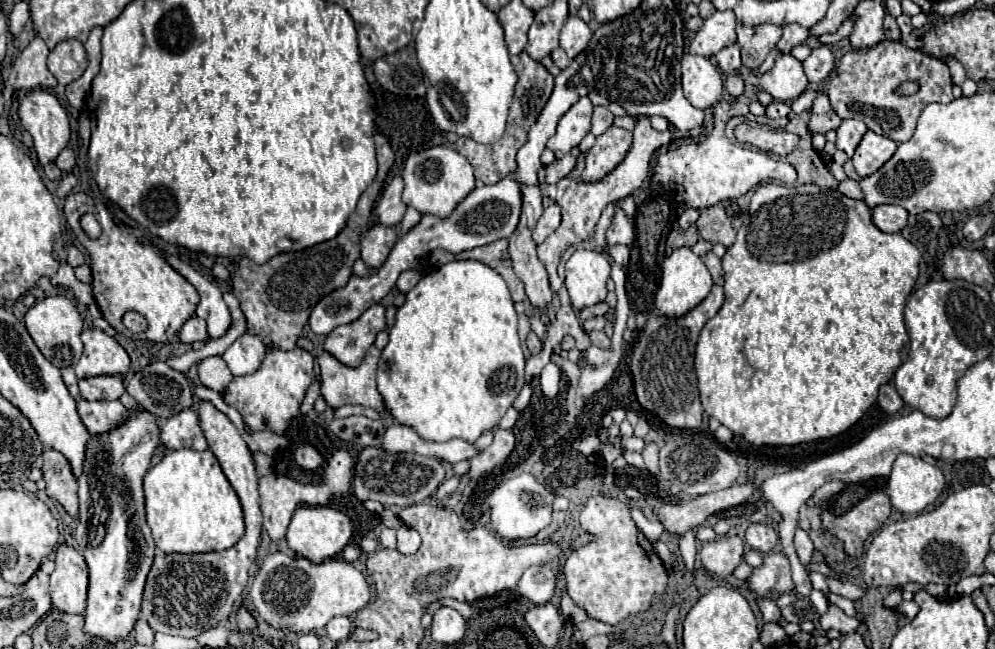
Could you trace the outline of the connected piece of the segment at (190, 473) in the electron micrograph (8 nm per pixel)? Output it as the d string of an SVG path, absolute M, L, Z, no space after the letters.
M193 448L167 452L159 464L147 470L143 490L147 524L153 532L155 546L163 552L197 554L227 550L245 532L241 502L209 448L201 452Z

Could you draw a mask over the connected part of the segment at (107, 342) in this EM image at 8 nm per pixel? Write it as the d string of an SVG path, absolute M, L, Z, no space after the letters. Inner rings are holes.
M85 330L81 340L85 350L75 364L77 378L93 378L103 374L125 376L129 372L129 356L113 336L103 330Z

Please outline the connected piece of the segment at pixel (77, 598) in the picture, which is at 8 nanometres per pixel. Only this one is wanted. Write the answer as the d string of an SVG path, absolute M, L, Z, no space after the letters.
M63 544L55 554L55 570L51 574L53 606L67 614L83 614L87 602L89 572L85 558L71 546Z

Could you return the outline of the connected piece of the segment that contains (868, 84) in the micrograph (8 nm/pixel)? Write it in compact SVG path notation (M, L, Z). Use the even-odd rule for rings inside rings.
M883 40L869 50L847 52L839 62L837 72L829 78L827 88L831 106L835 108L839 118L843 118L841 126L837 128L835 146L851 158L857 144L865 136L867 128L895 142L907 142L913 136L917 118L927 104L931 102L949 104L953 100L951 86L953 84L949 78L949 68L945 66L945 62L921 50L911 50L901 42ZM907 80L917 82L919 90L913 96L897 94L897 88ZM845 118L857 118L857 120L845 120Z

